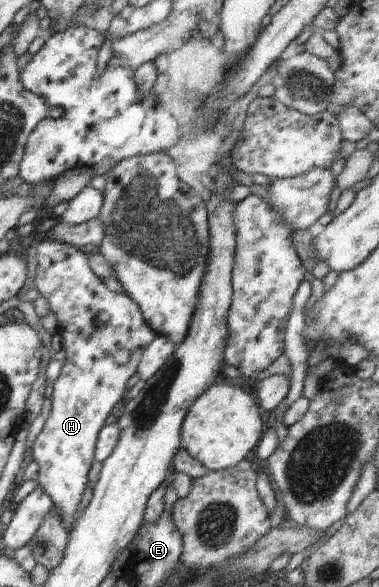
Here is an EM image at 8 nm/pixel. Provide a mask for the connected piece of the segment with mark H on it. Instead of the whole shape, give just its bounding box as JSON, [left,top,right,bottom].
[30,230,157,526]

